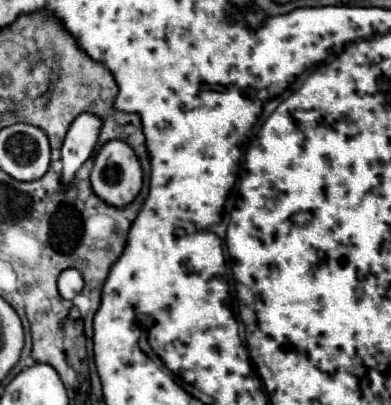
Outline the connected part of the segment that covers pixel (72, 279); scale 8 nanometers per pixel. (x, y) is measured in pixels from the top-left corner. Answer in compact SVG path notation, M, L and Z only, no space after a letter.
M64 269L58 277L58 291L64 299L74 299L84 287L84 279L76 269Z

